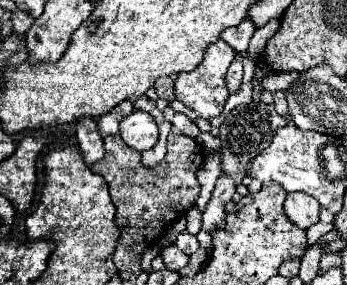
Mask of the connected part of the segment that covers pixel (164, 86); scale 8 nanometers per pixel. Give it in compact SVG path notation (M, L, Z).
M159 78L155 82L155 92L159 94L159 98L175 100L175 94L173 94L173 78Z

